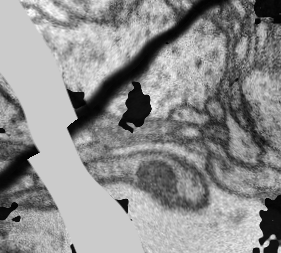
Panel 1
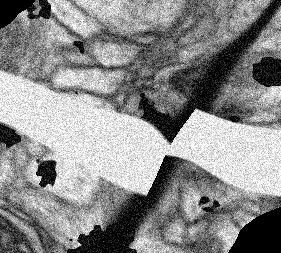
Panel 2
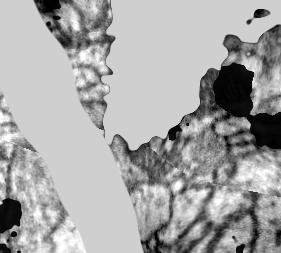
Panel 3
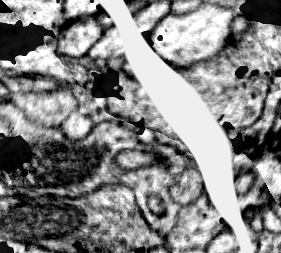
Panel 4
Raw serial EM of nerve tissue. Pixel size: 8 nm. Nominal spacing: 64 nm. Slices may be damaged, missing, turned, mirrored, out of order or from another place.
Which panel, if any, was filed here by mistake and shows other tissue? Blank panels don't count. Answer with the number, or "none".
1

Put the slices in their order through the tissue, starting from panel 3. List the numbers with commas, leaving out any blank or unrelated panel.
3, 2, 4

